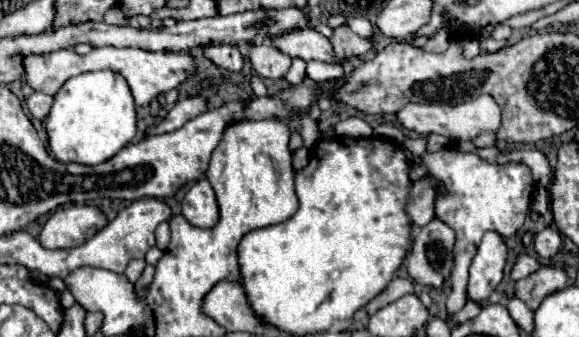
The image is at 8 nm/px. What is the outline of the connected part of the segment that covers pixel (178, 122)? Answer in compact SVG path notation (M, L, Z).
M200 95L196 97L188 97L188 99L182 99L178 101L170 113L166 115L166 119L160 123L160 125L152 125L148 127L148 133L154 135L154 133L166 133L166 131L174 131L174 129L180 129L188 119L204 113L208 109L208 101Z

